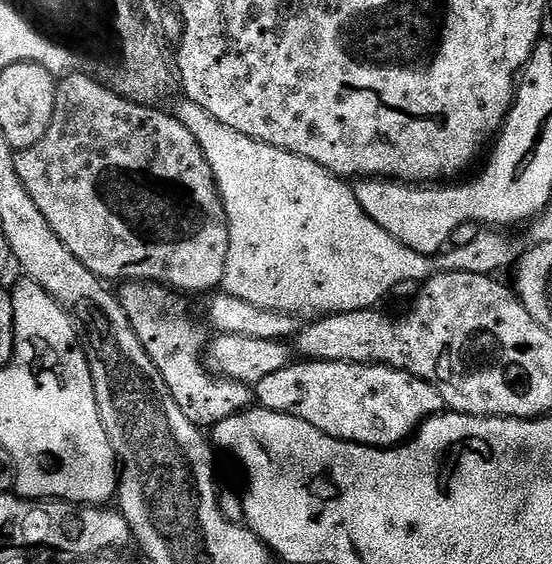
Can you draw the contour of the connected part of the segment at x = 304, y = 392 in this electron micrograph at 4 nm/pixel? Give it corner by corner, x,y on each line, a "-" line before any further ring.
319,360
291,362
284,370
276,370
276,374
260,378
260,382
253,385
252,392
263,408
295,416
332,438
347,440
350,444
365,444
368,448
393,448
406,443
431,416
439,415
446,408
436,386
386,364
345,364

